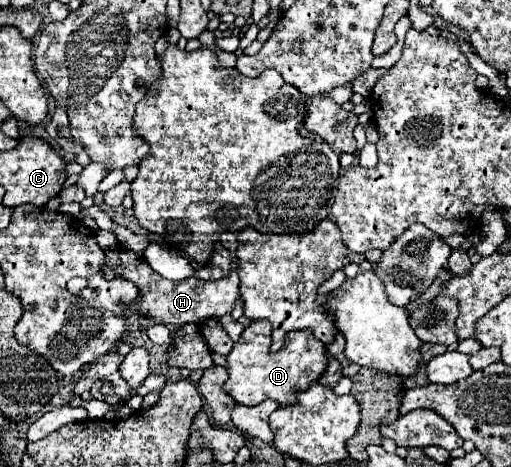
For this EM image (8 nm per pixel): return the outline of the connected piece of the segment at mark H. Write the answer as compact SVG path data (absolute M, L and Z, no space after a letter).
M107 251L105 261L105 279L113 279L115 275L121 275L133 283L137 283L141 291L141 301L137 299L133 303L135 311L141 311L141 315L151 317L157 323L173 323L175 327L183 327L185 323L195 323L201 319L211 317L223 317L233 311L235 301L239 299L239 277L237 277L237 257L231 257L231 273L227 277L221 277L219 281L199 281L195 277L183 279L183 281L169 281L155 273L139 255L133 255L129 251Z

